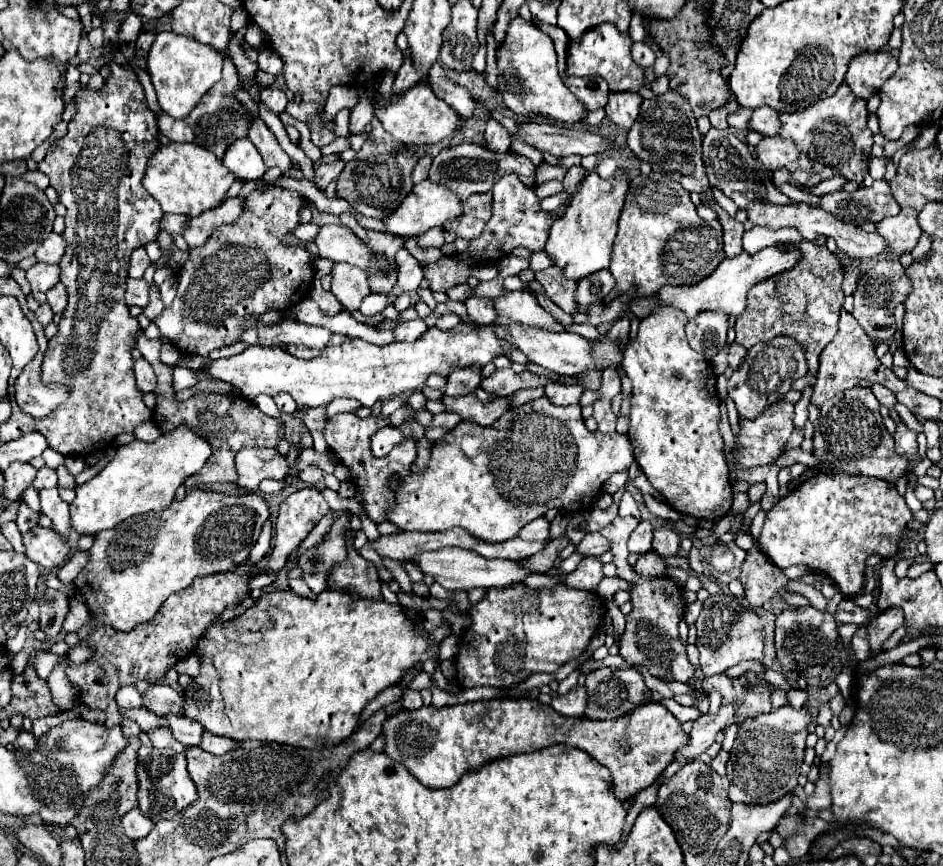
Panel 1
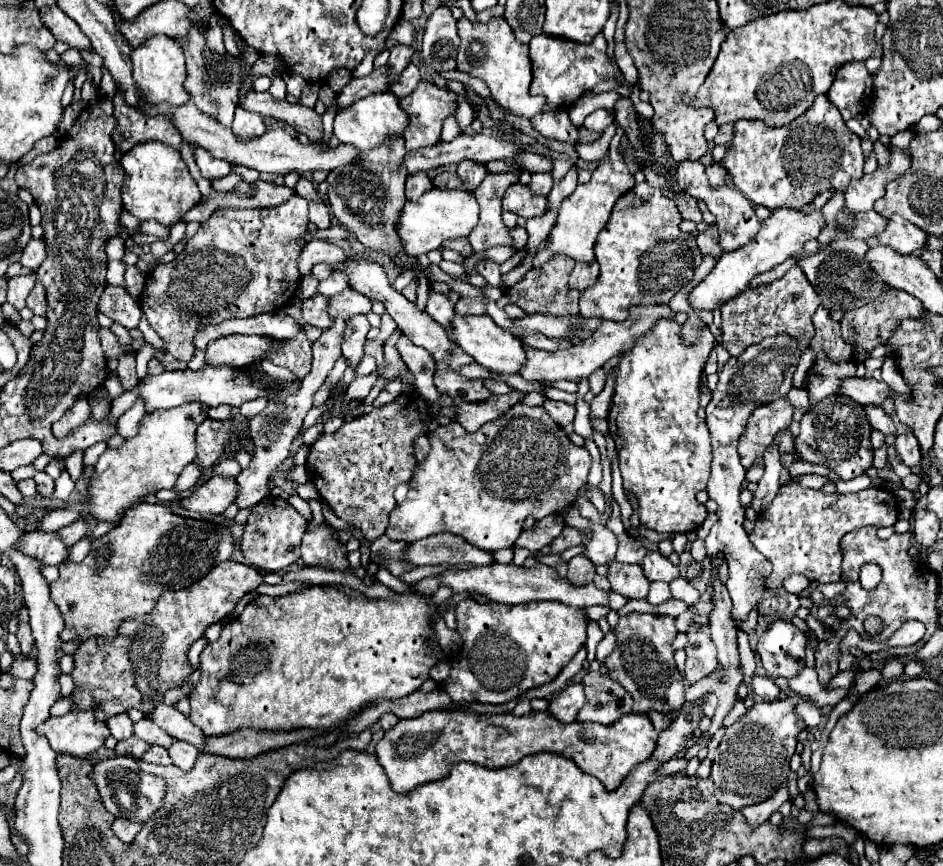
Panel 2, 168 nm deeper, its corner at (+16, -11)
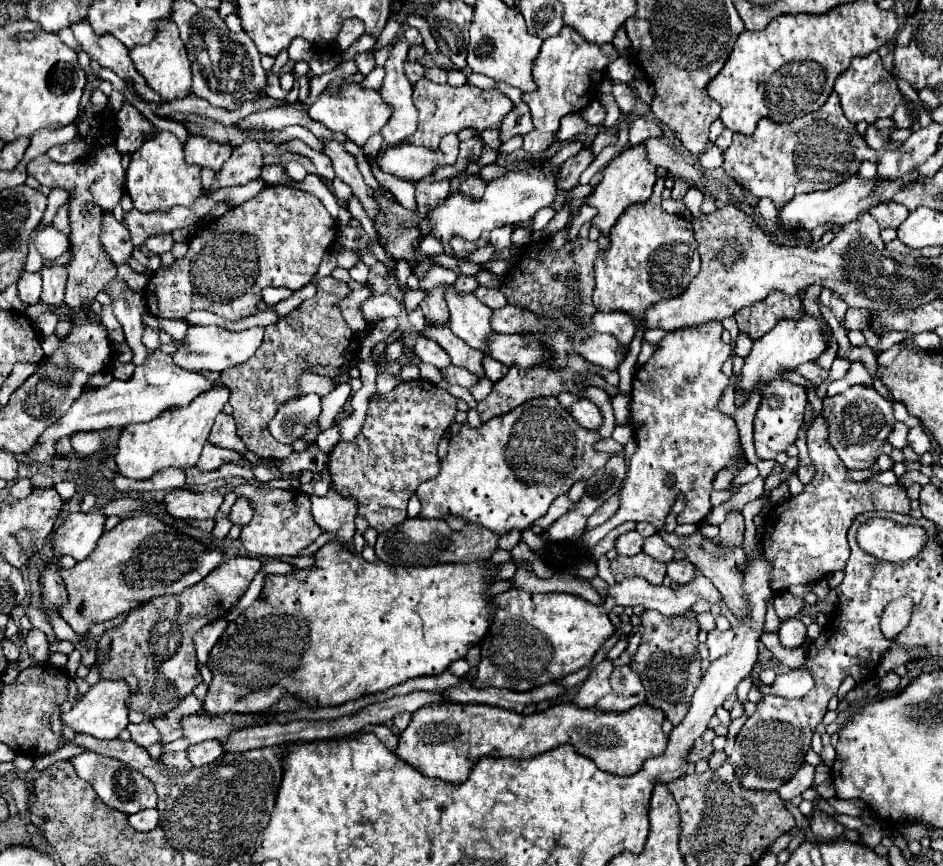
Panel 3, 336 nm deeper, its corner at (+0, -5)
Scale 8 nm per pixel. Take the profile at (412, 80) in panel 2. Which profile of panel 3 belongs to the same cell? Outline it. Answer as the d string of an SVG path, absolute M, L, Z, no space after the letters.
M404 62L404 74L408 76L408 80L412 82L412 84L416 84L422 76L424 76L424 66L420 64L420 62Z

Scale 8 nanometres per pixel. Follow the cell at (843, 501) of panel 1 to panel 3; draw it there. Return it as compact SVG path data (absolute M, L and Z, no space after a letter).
M816 416L806 434L808 452L816 466L816 476L802 494L790 496L766 514L766 532L762 538L762 554L772 566L772 590L782 592L792 584L812 584L836 570L844 570L850 556L846 532L854 518L862 512L892 510L908 514L910 498L900 484L886 486L880 482L856 482L848 478L848 468L840 462L836 450L828 442L828 422Z

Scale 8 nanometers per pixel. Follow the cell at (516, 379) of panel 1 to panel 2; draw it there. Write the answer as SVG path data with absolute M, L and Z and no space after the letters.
M452 370L436 372L434 384L436 384L438 392L450 394L454 398L454 404L458 404L458 406L464 402L484 402L492 396L492 392L484 386L482 380L466 380Z

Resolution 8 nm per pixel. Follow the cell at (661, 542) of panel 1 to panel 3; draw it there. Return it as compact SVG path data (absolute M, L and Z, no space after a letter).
M672 560L668 562L668 576L676 582L676 584L688 584L690 580L696 578L696 568L688 562L688 560Z

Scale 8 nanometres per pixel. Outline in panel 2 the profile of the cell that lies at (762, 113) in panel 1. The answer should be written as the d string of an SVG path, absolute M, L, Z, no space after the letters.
M724 124L724 126L720 126L714 142L716 142L716 144L724 144L724 146L730 144L730 142L732 142L732 132L734 132L734 124Z

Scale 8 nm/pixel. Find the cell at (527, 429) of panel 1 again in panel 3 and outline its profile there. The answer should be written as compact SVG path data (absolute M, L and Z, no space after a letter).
M556 398L528 400L508 414L492 418L478 430L464 424L458 434L450 436L450 450L442 460L440 474L432 480L422 482L416 490L416 496L422 502L422 516L426 518L444 518L448 514L462 516L464 520L486 526L498 536L510 532L512 528L526 530L534 520L542 518L548 512L550 504L560 494L568 494L574 482L588 480L598 468L602 468L608 462L610 458L608 452L594 450L594 444L600 440L602 436L598 432L584 430L568 414L568 410L560 406Z

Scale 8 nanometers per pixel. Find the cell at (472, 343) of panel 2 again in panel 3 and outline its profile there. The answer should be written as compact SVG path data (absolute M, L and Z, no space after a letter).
M452 284L444 286L446 302L450 310L450 328L452 332L462 338L468 346L488 352L488 336L492 336L490 318L492 310L480 304L474 294L456 294Z

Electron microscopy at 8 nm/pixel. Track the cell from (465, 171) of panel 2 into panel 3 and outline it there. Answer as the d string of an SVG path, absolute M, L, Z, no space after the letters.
M468 176L462 184L460 184L460 194L472 194L472 198L482 198L484 194L484 188L486 188L486 182L478 176Z

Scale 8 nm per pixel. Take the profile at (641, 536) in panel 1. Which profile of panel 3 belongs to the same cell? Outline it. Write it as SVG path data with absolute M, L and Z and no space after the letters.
M654 534L650 538L646 538L644 542L644 552L660 562L670 562L674 558L674 550L662 540L660 534Z

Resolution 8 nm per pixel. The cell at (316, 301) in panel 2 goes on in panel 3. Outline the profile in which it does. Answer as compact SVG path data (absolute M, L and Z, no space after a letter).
M364 286L364 288L360 288L360 290L352 290L352 292L350 292L344 300L340 300L340 304L338 304L338 308L340 308L346 324L350 326L350 330L352 330L354 334L362 334L364 328L366 328L366 322L364 322L362 316L360 316L360 306L362 306L362 302L364 302L368 296L372 296L372 288L370 288L370 286Z

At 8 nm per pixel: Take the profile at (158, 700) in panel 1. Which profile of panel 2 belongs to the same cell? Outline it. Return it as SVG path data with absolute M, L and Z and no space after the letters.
M160 702L150 714L148 718L152 718L154 724L158 724L164 732L168 732L170 736L178 738L178 740L186 740L190 744L194 744L198 750L202 750L206 736L202 734L202 730L198 726L194 726L190 722L188 716L184 716L180 710L176 710L174 706L168 706L164 702Z

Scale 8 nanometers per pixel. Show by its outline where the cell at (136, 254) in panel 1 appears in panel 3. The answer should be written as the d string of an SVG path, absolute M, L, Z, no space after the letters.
M108 210L108 214L104 214L104 234L100 234L100 242L104 242L104 250L108 250L108 256L112 258L112 262L120 264L120 262L128 262L132 256L132 240L128 230L112 216L112 212Z

